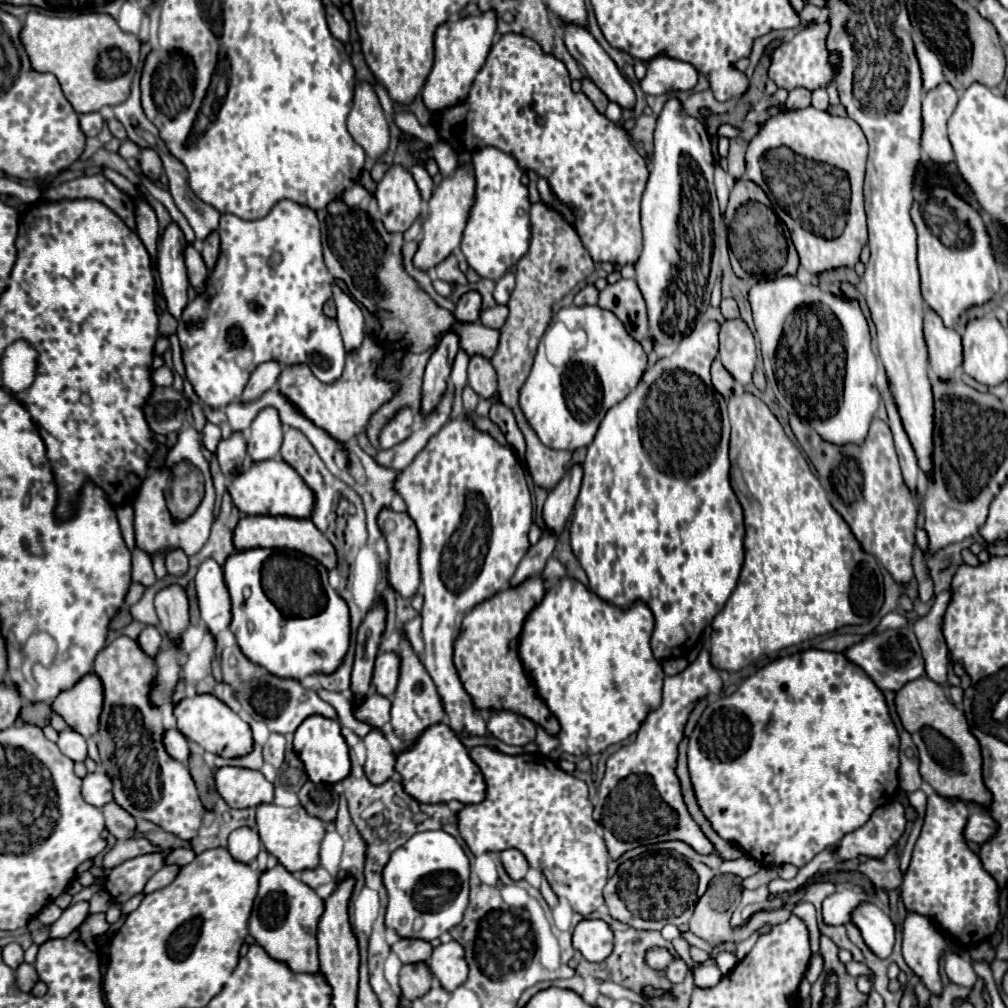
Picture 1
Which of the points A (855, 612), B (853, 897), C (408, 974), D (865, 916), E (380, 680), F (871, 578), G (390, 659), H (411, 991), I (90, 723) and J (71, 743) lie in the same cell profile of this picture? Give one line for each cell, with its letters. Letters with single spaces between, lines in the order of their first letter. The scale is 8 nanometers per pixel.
A F
B
C H
D
E G
I
J

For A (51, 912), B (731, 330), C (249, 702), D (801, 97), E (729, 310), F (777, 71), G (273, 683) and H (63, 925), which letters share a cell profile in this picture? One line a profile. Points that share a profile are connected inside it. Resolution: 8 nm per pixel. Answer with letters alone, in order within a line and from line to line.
A
B
C G
D
E
F
H

